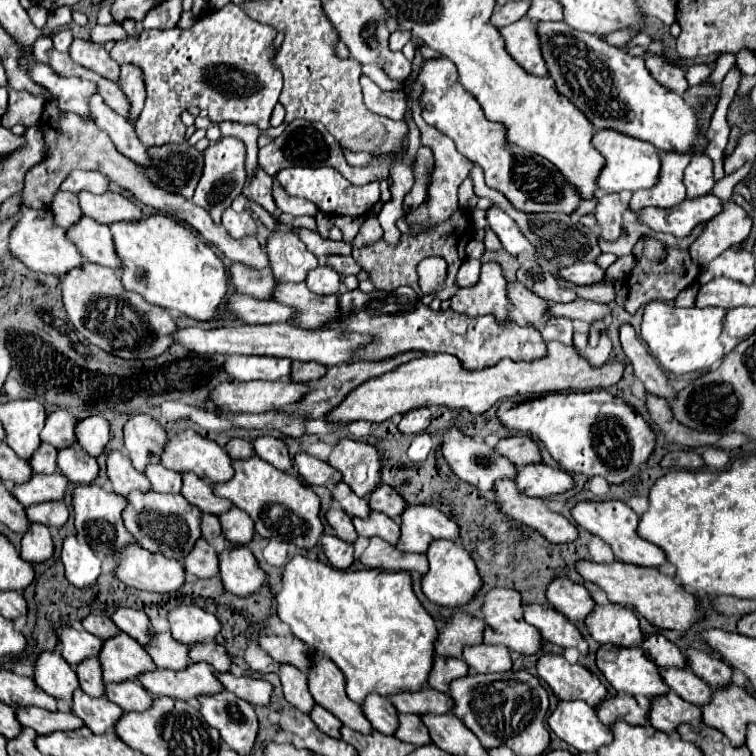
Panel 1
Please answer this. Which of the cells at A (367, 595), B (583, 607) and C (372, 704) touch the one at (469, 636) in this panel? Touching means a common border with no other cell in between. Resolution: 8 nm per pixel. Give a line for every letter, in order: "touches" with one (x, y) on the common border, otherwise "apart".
A: touches (435, 642)
B: apart
C: apart

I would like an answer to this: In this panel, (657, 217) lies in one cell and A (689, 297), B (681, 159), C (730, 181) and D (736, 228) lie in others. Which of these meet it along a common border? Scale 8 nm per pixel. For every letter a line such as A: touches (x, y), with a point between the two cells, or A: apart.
A: apart
B: touches (661, 207)
C: touches (717, 197)
D: touches (716, 215)

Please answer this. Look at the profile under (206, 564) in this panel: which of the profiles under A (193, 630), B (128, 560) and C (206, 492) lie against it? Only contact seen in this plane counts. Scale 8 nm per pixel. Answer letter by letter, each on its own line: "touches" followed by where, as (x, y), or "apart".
A: apart
B: touches (184, 568)
C: apart

